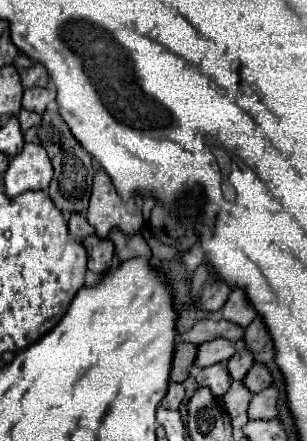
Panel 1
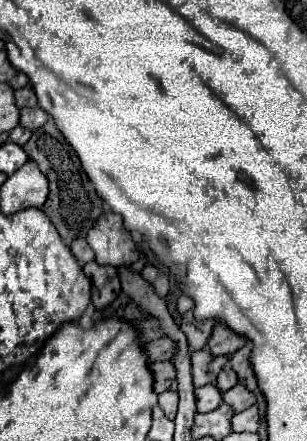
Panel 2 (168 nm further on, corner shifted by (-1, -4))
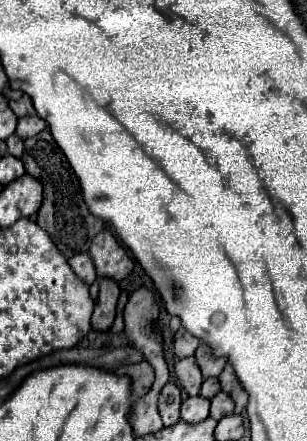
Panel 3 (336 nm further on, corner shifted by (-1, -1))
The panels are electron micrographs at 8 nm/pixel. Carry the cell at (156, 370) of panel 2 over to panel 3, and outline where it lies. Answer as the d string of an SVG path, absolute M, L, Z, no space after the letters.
M147 361L137 363L137 365L121 365L119 369L115 369L115 373L117 375L127 373L133 379L133 399L147 395L153 385L153 379L155 379L155 373Z

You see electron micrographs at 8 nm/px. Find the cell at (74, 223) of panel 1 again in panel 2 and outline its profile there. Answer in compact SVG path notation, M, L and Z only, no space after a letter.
M75 240L75 244L71 244L71 252L73 252L73 256L75 256L81 264L93 262L93 252L91 252L87 240Z

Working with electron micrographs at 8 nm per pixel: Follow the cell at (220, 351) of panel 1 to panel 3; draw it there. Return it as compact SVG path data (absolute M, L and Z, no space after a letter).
M185 357L185 359L179 359L175 363L175 373L177 373L177 379L181 383L181 387L189 393L189 395L197 395L199 389L201 389L201 383L203 383L203 373L195 361L195 357Z

